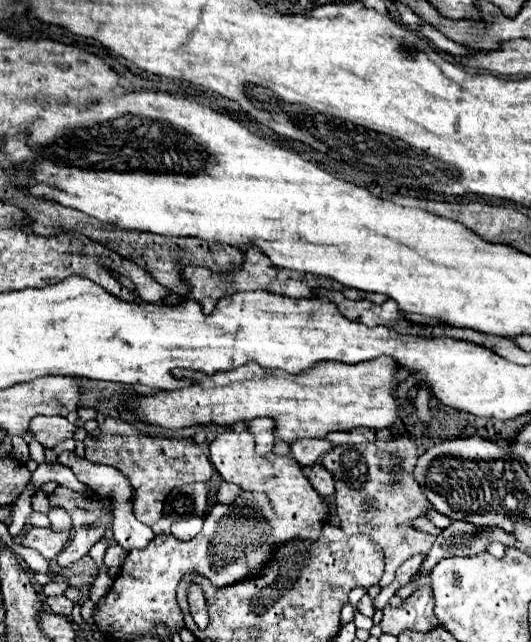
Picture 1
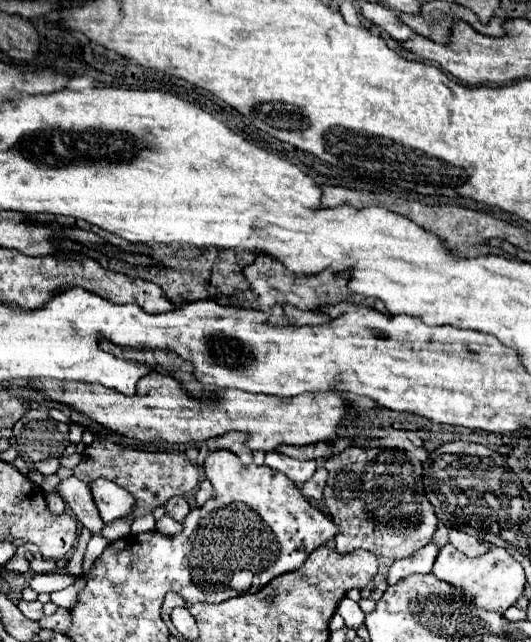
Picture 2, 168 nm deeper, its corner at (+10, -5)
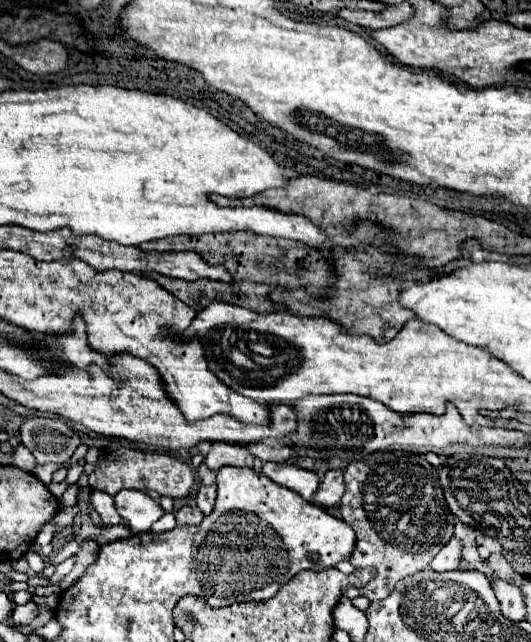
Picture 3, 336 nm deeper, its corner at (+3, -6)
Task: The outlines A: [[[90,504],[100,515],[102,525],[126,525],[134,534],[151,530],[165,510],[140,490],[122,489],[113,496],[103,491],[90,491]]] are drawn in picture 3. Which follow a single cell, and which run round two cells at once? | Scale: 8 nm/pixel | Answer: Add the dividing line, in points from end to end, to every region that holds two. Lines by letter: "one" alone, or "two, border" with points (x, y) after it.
A: two, border (113, 497), (116, 511), (124, 520), (126, 526)

